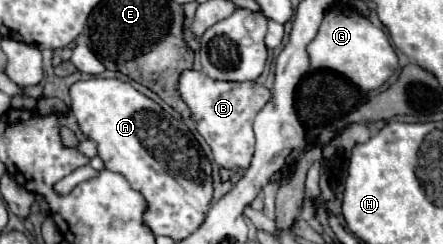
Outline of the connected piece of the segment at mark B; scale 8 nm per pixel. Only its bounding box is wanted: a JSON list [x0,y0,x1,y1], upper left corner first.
[179,69,271,171]

